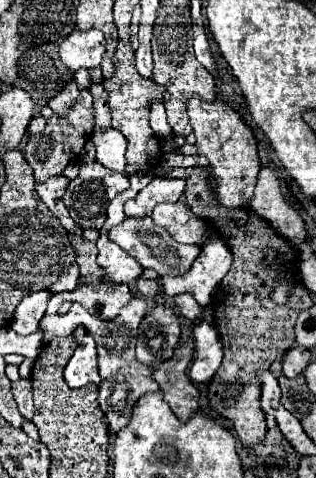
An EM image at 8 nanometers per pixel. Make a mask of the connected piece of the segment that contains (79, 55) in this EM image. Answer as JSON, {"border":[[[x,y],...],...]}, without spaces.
{"border":[[[99,29],[73,31],[61,43],[59,57],[71,71],[101,67],[105,57],[105,37]]]}

